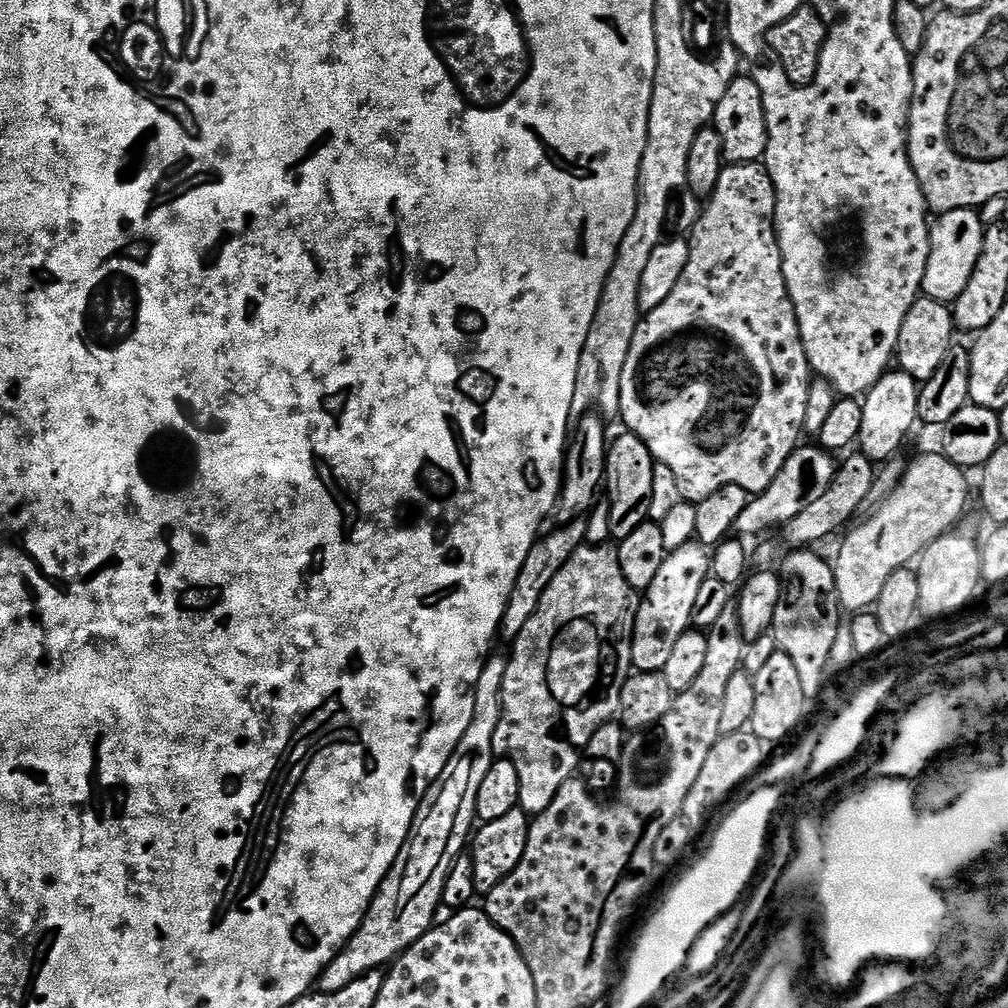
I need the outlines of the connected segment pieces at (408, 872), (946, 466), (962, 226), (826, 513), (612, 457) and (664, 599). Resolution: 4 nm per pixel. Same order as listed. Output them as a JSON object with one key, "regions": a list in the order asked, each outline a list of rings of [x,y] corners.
{"regions":[[[[489,655],[478,678],[474,718],[470,718],[470,726],[466,734],[462,734],[462,742],[458,742],[450,762],[424,796],[412,823],[408,841],[402,846],[394,866],[388,871],[388,877],[372,899],[372,905],[368,907],[368,913],[360,923],[360,929],[350,937],[321,974],[319,991],[337,992],[350,986],[350,982],[354,982],[359,976],[391,965],[397,956],[402,955],[433,927],[437,919],[436,911],[441,911],[442,908],[442,890],[446,886],[452,864],[465,851],[473,835],[474,825],[477,823],[478,786],[482,786],[482,778],[486,778],[486,770],[490,770],[494,759],[492,743],[494,730],[498,730],[502,714],[502,682],[508,665],[503,655],[496,655]]],[[[939,451],[936,452],[918,457],[913,464],[909,463],[896,489],[841,542],[840,553],[837,554],[836,560],[834,559],[836,593],[840,599],[841,609],[852,614],[871,609],[878,594],[882,594],[882,586],[886,586],[886,578],[890,578],[894,570],[909,567],[924,549],[959,525],[956,523],[968,504],[968,480],[964,477],[967,475],[965,469],[950,462],[947,456]]],[[[959,208],[939,213],[931,225],[930,254],[926,262],[923,295],[930,300],[937,300],[951,305],[966,290],[966,282],[970,282],[970,274],[974,274],[974,266],[978,266],[978,254],[982,254],[985,221],[980,221],[981,213],[975,208]]],[[[855,455],[842,460],[836,469],[834,482],[830,486],[830,490],[826,490],[826,494],[822,494],[817,500],[810,502],[810,506],[806,506],[806,510],[802,510],[802,514],[798,514],[798,518],[783,525],[784,540],[786,543],[792,544],[788,546],[800,550],[805,546],[815,545],[812,544],[815,540],[826,539],[835,528],[842,527],[852,515],[857,515],[860,512],[862,502],[866,502],[866,494],[870,494],[870,490],[874,486],[878,468],[867,456]]],[[[623,434],[613,439],[608,446],[608,466],[606,469],[606,510],[610,514],[609,537],[613,541],[625,540],[638,526],[648,520],[648,503],[650,502],[650,486],[654,486],[653,461],[650,450],[640,439],[631,434]]],[[[693,542],[669,552],[658,569],[658,578],[654,578],[654,582],[650,582],[650,586],[638,600],[634,634],[632,635],[632,666],[636,672],[663,672],[678,638],[682,638],[682,634],[693,627],[694,601],[698,598],[698,590],[702,590],[702,582],[706,582],[709,578],[710,552],[705,545]]]]}

